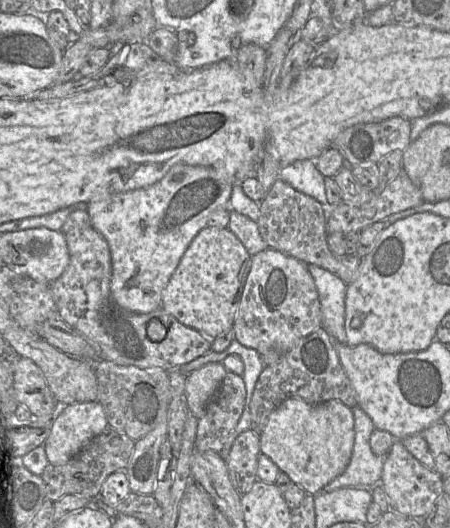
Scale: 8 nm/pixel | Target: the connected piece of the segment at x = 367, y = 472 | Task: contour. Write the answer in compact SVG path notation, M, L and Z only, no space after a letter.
M361 407L351 409L354 415L355 441L350 462L345 471L321 492L332 492L345 487L371 489L381 484L384 457L376 455L370 446L370 437L375 429L374 423Z

